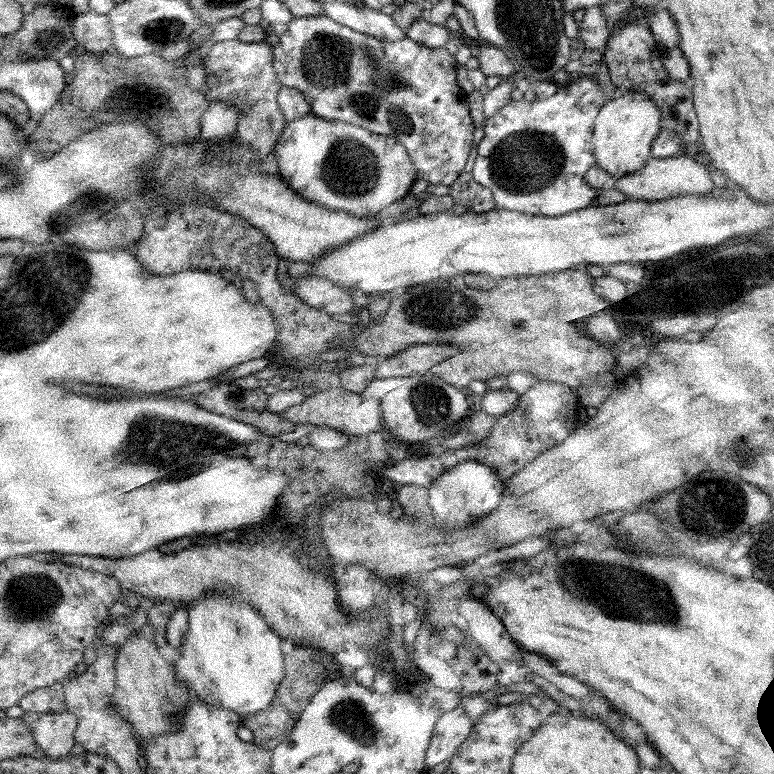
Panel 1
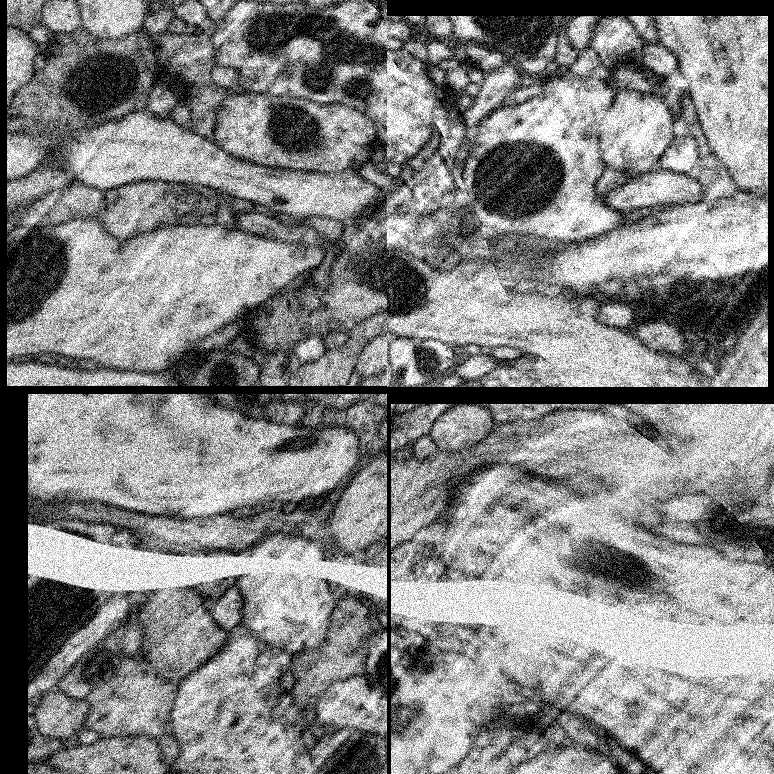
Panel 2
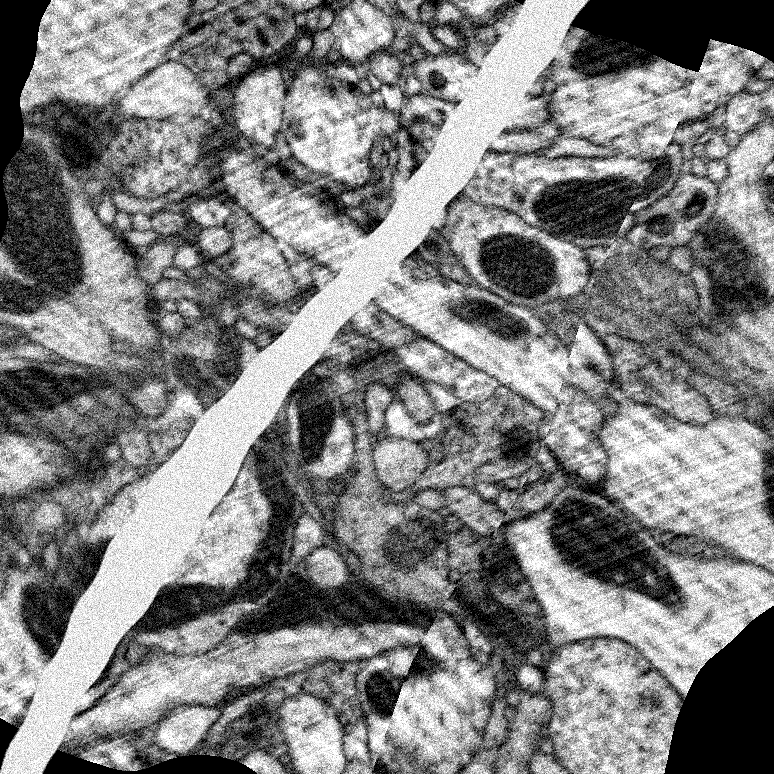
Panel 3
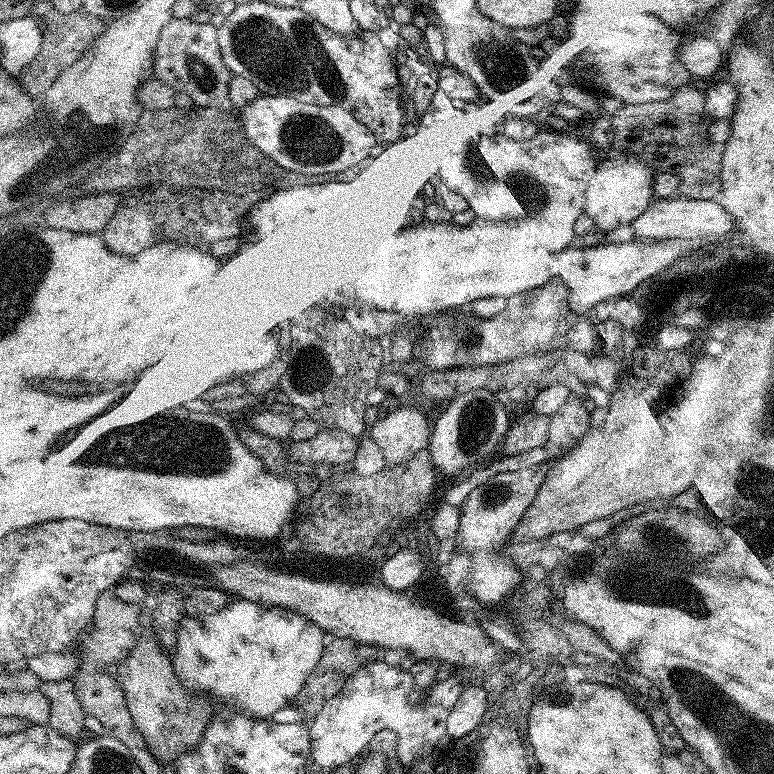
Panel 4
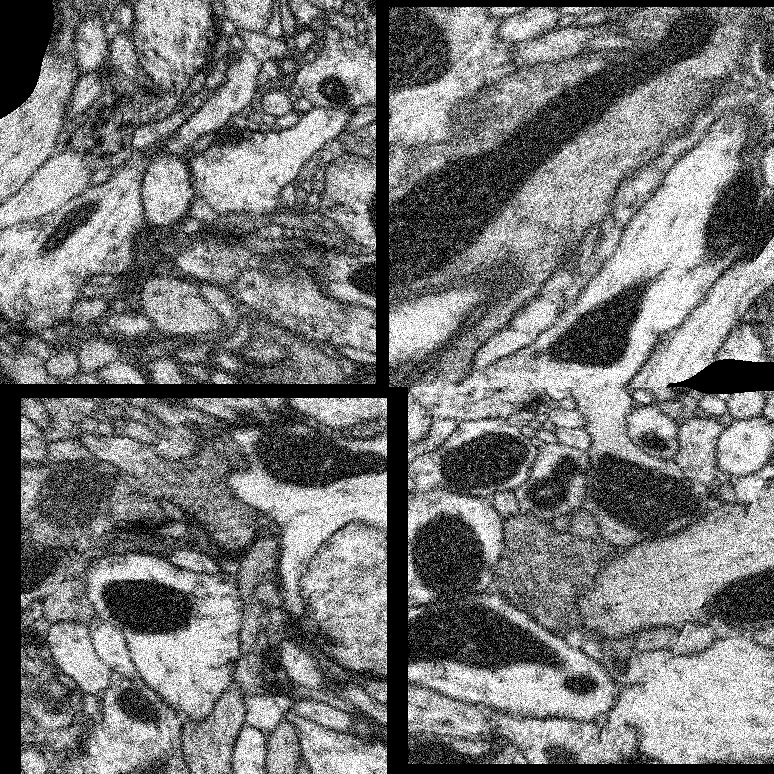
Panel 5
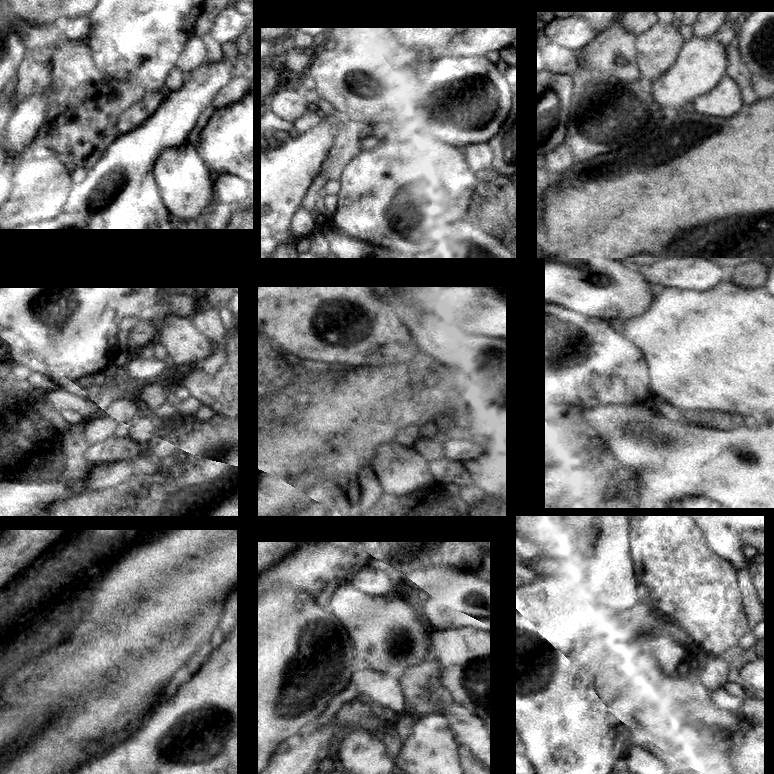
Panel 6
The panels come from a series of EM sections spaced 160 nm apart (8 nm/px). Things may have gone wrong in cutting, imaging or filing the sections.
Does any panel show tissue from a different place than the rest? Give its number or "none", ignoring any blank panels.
none

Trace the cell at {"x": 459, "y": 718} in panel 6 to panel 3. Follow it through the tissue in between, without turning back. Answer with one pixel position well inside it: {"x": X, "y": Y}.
{"x": 355, "y": 742}

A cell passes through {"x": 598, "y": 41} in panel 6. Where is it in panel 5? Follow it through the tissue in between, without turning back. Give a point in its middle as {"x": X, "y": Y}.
{"x": 653, "y": 430}

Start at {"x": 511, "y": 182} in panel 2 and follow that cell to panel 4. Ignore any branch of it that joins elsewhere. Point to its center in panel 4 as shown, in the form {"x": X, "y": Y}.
{"x": 525, "y": 199}

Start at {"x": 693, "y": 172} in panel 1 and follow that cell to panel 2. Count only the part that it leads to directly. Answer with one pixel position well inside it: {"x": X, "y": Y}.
{"x": 657, "y": 188}

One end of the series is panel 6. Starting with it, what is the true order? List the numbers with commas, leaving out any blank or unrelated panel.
6, 5, 3, 4, 1, 2

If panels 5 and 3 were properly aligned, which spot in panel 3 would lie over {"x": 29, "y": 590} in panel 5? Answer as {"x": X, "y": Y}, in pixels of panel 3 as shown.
{"x": 329, "y": 632}

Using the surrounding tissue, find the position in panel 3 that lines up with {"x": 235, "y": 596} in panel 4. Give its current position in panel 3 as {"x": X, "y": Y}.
{"x": 466, "y": 634}

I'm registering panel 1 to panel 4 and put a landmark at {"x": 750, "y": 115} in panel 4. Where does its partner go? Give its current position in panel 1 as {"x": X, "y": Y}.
{"x": 715, "y": 58}

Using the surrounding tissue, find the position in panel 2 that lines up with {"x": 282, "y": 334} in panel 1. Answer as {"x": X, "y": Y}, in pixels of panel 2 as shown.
{"x": 271, "y": 284}

